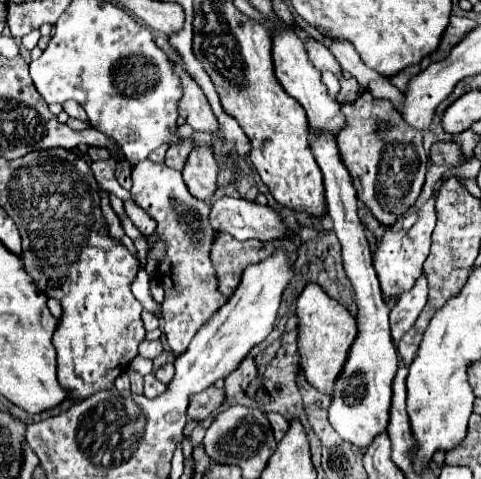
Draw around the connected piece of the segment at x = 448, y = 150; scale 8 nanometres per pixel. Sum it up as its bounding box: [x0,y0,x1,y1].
[429,142,465,166]

